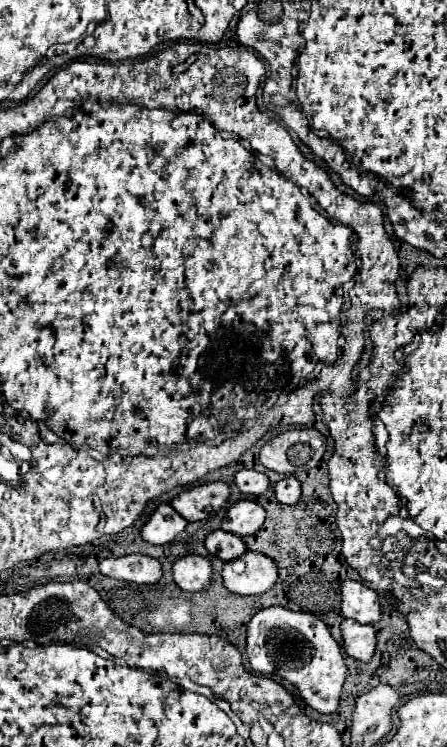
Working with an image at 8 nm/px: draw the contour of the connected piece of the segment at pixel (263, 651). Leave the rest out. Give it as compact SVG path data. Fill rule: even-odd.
M281 606L263 608L247 624L247 654L249 654L251 668L255 672L279 674L279 676L287 678L291 684L297 686L303 700L313 710L323 712L323 714L331 714L337 710L339 700L341 700L341 688L343 688L343 682L347 676L347 666L345 666L339 644L333 640L333 636L329 634L329 628L325 626L325 622L321 618L317 618L309 612L293 612L293 610L287 610Z

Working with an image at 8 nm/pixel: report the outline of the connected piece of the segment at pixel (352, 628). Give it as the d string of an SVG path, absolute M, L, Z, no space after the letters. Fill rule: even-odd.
M343 620L341 632L343 632L343 648L345 648L347 656L351 656L359 662L369 662L371 656L375 654L373 626L363 626L355 620Z

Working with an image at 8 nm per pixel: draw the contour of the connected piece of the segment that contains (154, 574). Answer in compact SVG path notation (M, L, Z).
M129 554L123 558L105 558L99 564L101 574L133 584L157 584L163 576L159 560L143 554Z

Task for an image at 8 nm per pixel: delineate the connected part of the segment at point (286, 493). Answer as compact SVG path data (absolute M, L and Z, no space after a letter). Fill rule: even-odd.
M287 476L287 478L279 480L273 486L273 490L275 490L275 496L281 504L297 504L299 498L301 498L301 484L293 476Z

